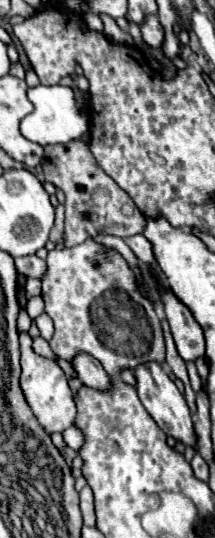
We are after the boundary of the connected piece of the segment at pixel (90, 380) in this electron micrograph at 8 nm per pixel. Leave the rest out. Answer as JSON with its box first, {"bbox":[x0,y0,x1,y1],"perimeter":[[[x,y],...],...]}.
{"bbox":[70,352,110,388],"perimeter":[[[84,352],[76,354],[70,360],[70,364],[76,370],[82,384],[86,384],[90,388],[108,388],[110,376],[104,372],[102,364],[96,358],[92,358],[90,354],[84,354]]]}

